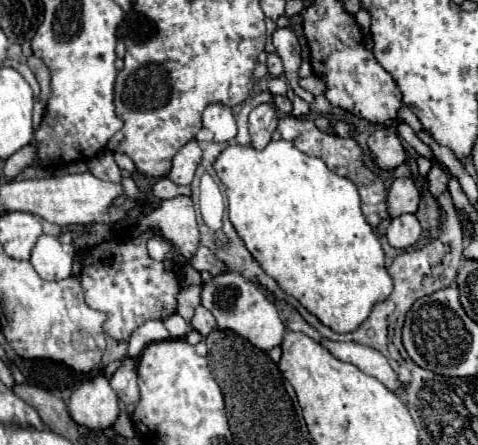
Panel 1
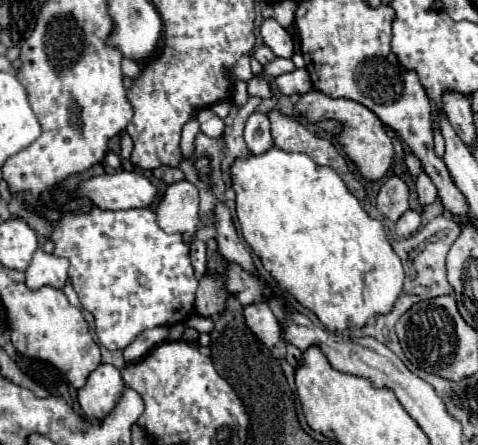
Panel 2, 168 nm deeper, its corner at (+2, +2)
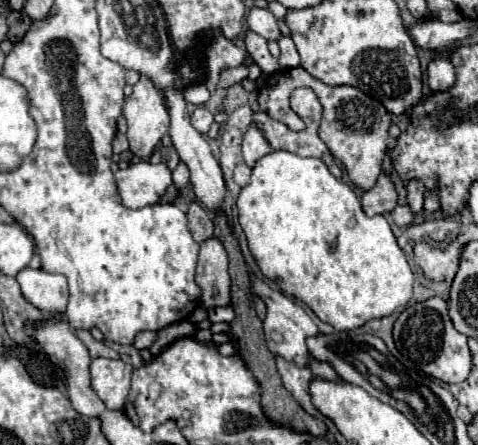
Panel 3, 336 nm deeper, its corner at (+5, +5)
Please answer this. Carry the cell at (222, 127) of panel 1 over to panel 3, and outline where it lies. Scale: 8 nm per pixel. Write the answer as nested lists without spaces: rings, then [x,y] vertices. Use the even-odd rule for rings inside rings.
[[[204,105],[194,109],[194,113],[192,113],[192,125],[194,125],[196,131],[200,131],[200,133],[208,133],[212,121],[214,121],[214,115],[212,115]]]

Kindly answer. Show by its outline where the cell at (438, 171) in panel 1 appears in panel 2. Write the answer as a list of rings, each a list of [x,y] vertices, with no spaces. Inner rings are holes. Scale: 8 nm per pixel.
[[[421,172],[419,174],[419,178],[417,178],[417,196],[419,196],[419,202],[423,204],[423,206],[427,206],[427,204],[431,204],[431,202],[435,202],[437,200],[437,188],[435,188],[435,184],[431,182],[431,178],[425,174],[425,172]]]

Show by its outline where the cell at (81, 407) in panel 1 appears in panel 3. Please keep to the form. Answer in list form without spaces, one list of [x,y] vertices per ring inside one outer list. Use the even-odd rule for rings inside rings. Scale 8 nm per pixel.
[[[92,359],[90,385],[108,409],[122,409],[130,389],[132,367],[114,359]]]

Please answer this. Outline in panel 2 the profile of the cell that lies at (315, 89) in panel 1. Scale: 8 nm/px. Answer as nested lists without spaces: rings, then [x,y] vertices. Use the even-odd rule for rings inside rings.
[[[275,58],[273,62],[269,62],[267,66],[263,66],[263,72],[261,72],[261,76],[281,76],[281,74],[287,74],[287,72],[291,72],[291,70],[295,70],[295,66],[293,66],[293,62],[291,60],[287,60],[287,58]]]

